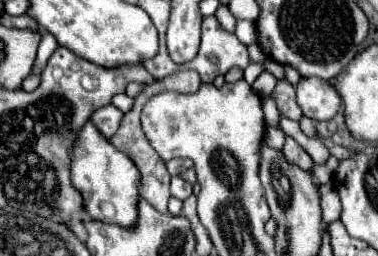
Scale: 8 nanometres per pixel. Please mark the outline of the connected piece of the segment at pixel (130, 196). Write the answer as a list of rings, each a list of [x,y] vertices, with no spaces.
[[[87,121],[85,127],[77,133],[75,149],[71,155],[71,181],[81,191],[85,201],[85,211],[95,221],[105,221],[121,227],[135,227],[139,219],[139,185],[141,175],[137,173],[137,167],[133,167],[133,161],[117,151],[99,131],[97,127]]]

